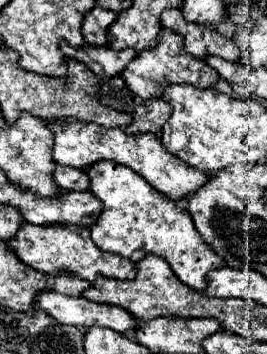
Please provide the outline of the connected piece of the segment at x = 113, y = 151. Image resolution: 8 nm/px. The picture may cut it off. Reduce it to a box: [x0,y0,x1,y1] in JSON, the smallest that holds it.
[45,121,207,201]

